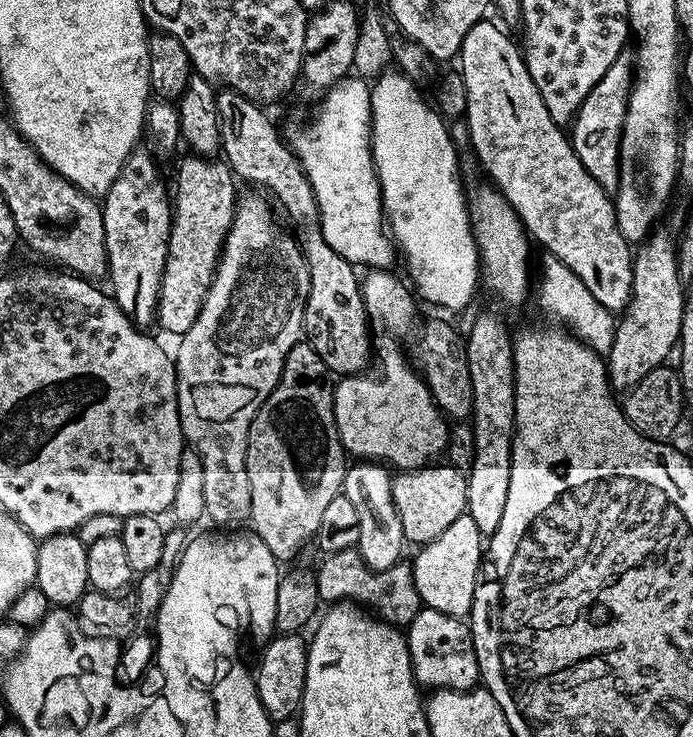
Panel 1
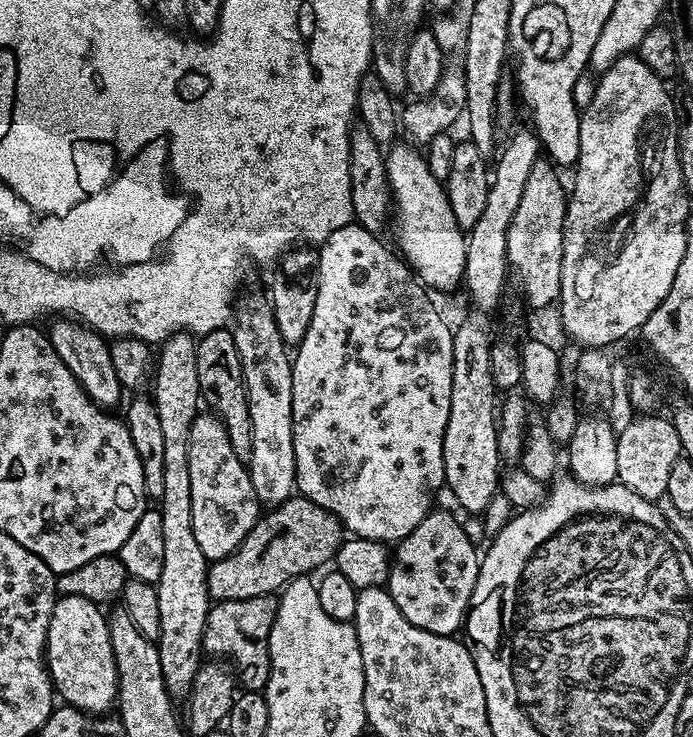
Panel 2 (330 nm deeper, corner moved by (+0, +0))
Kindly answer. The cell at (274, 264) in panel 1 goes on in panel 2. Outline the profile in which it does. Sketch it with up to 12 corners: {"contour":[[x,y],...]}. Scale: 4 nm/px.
{"contour":[[216,414],[190,426],[194,538],[210,562],[262,515]]}

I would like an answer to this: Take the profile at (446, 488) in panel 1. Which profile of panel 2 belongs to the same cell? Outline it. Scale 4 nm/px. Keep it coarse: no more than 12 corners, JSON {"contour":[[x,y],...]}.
{"contour":[[301,494],[208,565],[213,601],[279,593],[346,529]]}

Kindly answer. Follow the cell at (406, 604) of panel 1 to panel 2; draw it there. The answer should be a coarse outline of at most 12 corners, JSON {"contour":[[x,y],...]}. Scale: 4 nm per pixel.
{"contour":[[272,596],[218,600],[203,651],[263,692]]}

